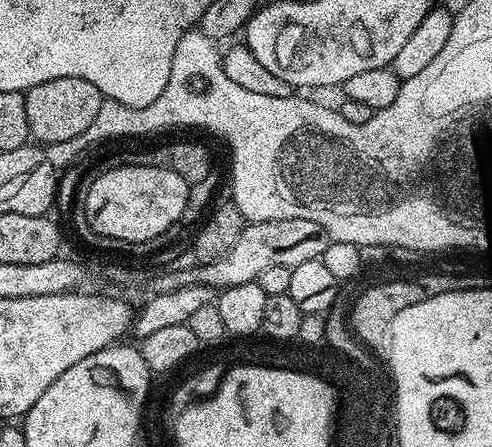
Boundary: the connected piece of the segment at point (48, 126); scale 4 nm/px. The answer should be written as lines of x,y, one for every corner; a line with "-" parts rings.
70,77
47,79
47,83
25,90
24,95
30,138
45,147
67,143
75,139
75,135
85,135
87,127
95,123
95,115
99,115
103,100
99,87
87,83
87,79

